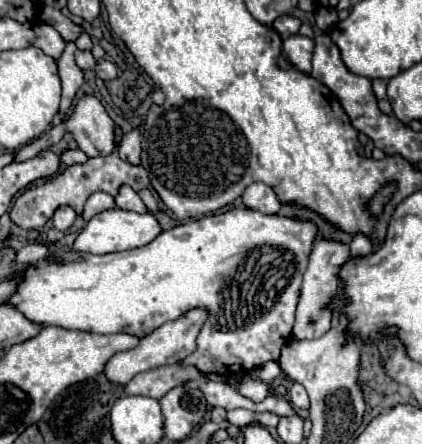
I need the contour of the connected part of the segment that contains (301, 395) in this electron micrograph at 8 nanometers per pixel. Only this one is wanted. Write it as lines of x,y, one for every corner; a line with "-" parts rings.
294,384
290,388
290,398
292,398
292,404
298,406
298,408
308,408
308,394
306,390
300,386
300,384

